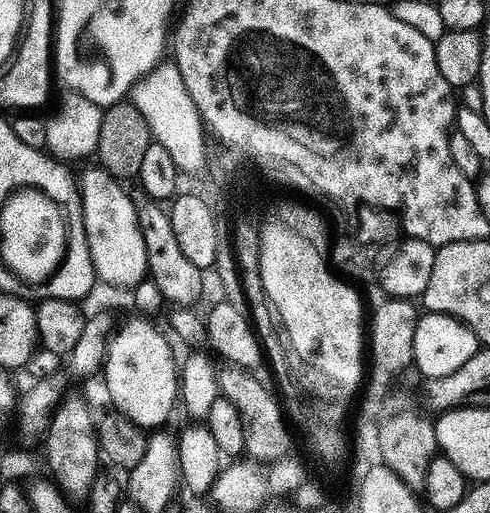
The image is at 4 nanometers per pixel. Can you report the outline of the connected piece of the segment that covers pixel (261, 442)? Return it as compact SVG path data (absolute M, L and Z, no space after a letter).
M226 365L217 374L221 398L232 401L232 405L236 405L242 422L246 425L245 454L251 460L279 460L285 456L291 450L290 435L286 432L287 420L284 418L284 407L279 396L273 390L270 392L254 376L253 370Z

